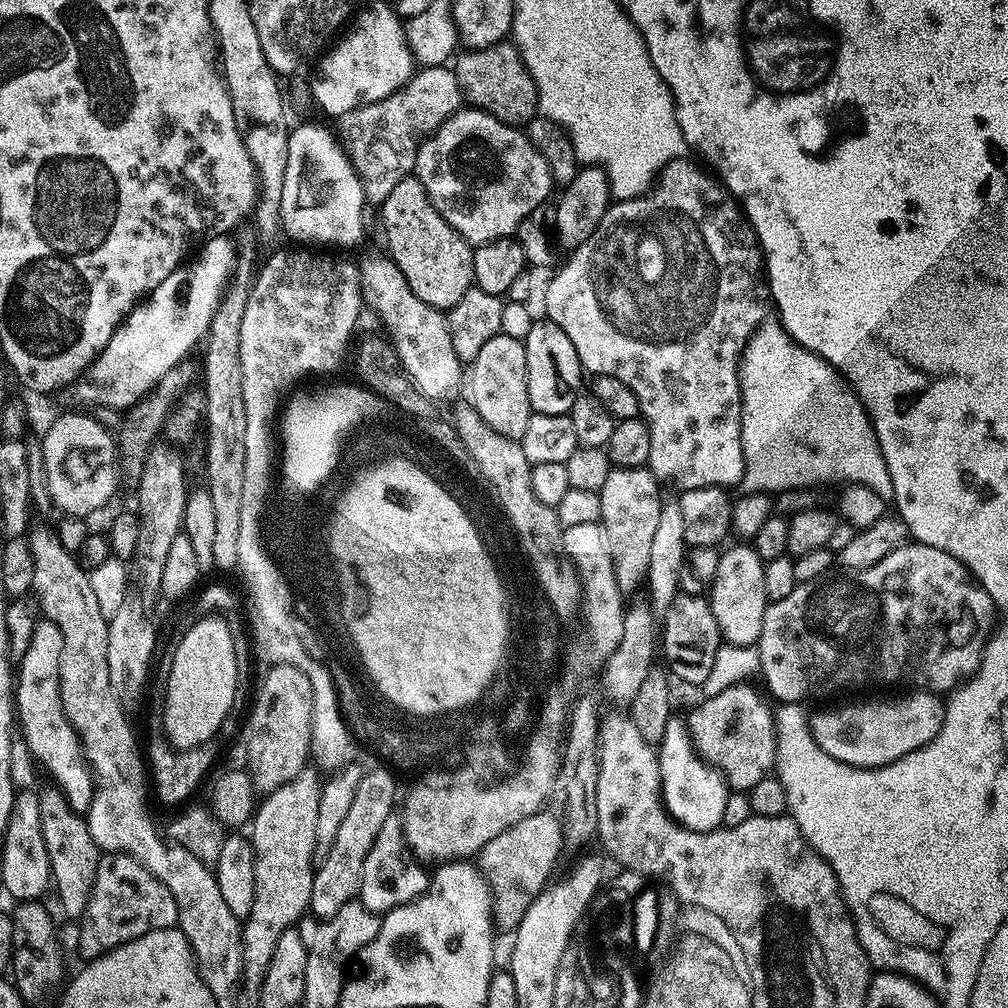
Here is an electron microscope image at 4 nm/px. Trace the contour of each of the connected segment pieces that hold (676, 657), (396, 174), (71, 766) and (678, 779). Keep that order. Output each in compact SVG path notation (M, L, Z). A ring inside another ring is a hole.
M677 594L668 607L663 609L662 656L668 659L667 671L675 679L677 676L684 684L703 686L714 667L714 657L718 654L721 643L722 637L718 630L718 621L714 618L714 610L703 595Z
M448 66L421 67L399 91L374 104L355 108L342 117L338 136L352 159L369 205L383 204L402 178L415 173L420 145L461 107L462 93L455 71Z
M41 619L34 626L34 638L30 638L30 650L18 661L18 683L14 688L14 712L18 717L18 732L24 746L41 769L59 789L65 802L70 803L70 788L76 788L80 796L92 796L94 781L84 759L84 749L76 737L76 731L62 710L58 662L62 658L62 630L54 622ZM43 767L43 768L42 768ZM64 772L64 780L54 775ZM68 780L68 784L66 784Z
M673 714L666 722L666 730L658 745L660 757L660 791L664 807L669 816L683 828L695 832L710 832L713 828L724 824L724 811L730 795L728 781L719 768L713 768L706 763L688 733L687 723L679 720L679 715Z

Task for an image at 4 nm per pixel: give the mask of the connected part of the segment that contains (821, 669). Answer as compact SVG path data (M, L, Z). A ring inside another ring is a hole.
M909 542L901 548L895 548L882 562L857 572L851 570L829 570L823 576L810 578L810 582L796 584L790 594L781 600L769 603L766 614L762 618L762 634L754 647L760 652L759 675L764 675L763 687L768 687L767 695L780 704L798 704L808 702L811 696L828 696L831 692L844 692L847 688L860 688L873 680L876 684L896 684L907 676L913 676L921 689L937 694L948 694L960 687L969 677L980 668L980 658L986 645L986 638L993 635L998 624L998 609L995 602L986 594L981 584L976 583L971 572L964 567L958 558L938 550L934 546L926 546Z

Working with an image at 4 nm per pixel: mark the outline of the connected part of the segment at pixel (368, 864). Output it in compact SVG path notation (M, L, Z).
M393 814L382 822L382 830L378 830L378 838L374 838L374 846L370 846L370 854L366 854L366 862L362 866L362 878L360 879L360 903L366 906L366 910L377 914L383 914L394 910L403 904L409 904L411 900L417 900L428 888L429 873L424 873L425 865L416 857L409 848L404 837L404 821L399 815Z

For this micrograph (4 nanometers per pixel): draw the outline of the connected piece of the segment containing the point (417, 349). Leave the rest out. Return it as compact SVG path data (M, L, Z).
M383 259L368 260L360 268L360 291L364 293L364 304L372 307L388 327L387 339L396 349L401 367L423 399L428 402L452 400L462 392L462 365L458 354L454 354L454 342L450 342L447 315L418 299L391 259Z

